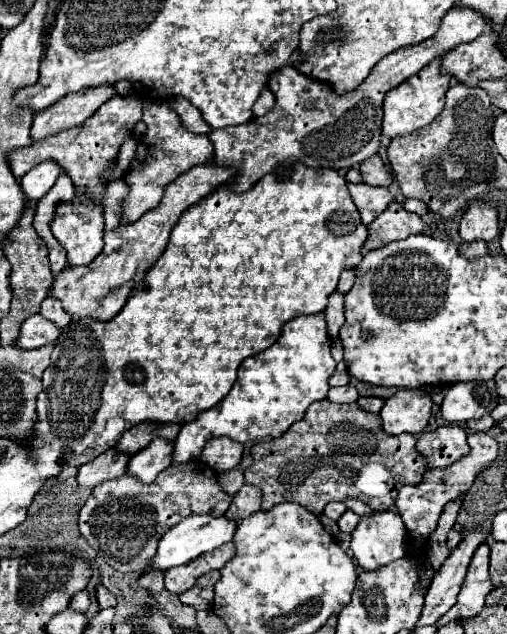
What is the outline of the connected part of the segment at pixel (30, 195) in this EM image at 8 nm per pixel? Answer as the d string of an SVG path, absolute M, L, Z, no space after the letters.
M43 161L35 169L31 169L21 179L21 189L25 193L25 199L29 203L37 203L39 197L45 197L45 193L55 185L57 177L61 175L61 167L55 161Z

